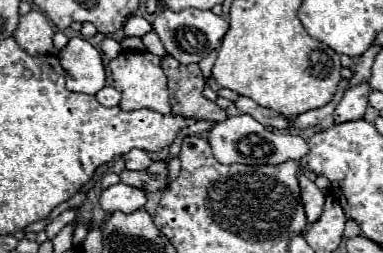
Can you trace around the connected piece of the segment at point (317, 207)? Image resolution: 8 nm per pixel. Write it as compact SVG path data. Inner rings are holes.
M303 173L299 175L299 185L301 185L301 201L305 205L305 213L307 213L307 221L313 223L315 219L319 219L319 215L323 213L323 201L325 195L323 191Z

